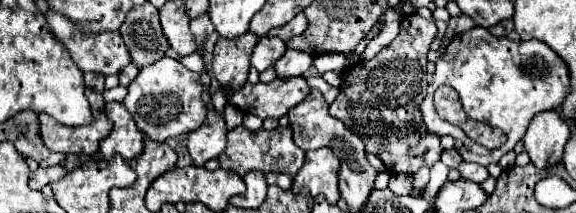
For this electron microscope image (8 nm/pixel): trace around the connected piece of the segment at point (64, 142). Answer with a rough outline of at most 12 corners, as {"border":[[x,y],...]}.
{"border":[[87,73],[95,119],[85,127],[63,127],[39,113],[39,135],[49,151],[99,151],[113,125],[105,115],[103,81]]}

